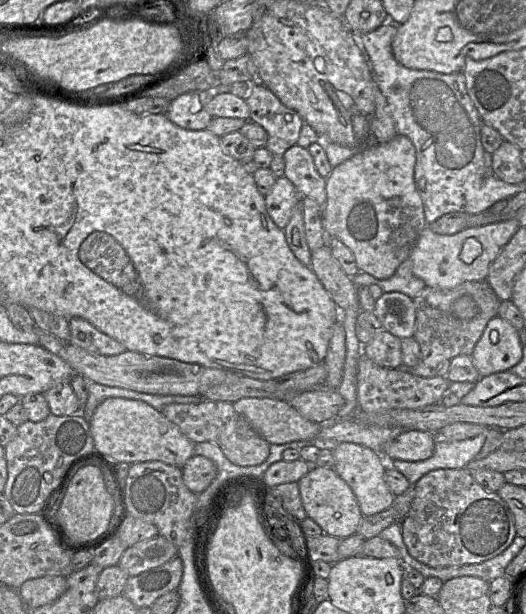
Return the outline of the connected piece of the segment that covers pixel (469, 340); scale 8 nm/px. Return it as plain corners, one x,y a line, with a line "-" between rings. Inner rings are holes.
486,279
466,281
453,289
446,290
425,286
413,300
416,309
416,326
413,337
420,346
422,359
412,368
402,366
392,369
407,370
421,377
446,377
454,357
471,356
489,321
498,316
501,303
-
463,295
471,295
480,308
479,313
470,320
459,319
452,312
454,301

